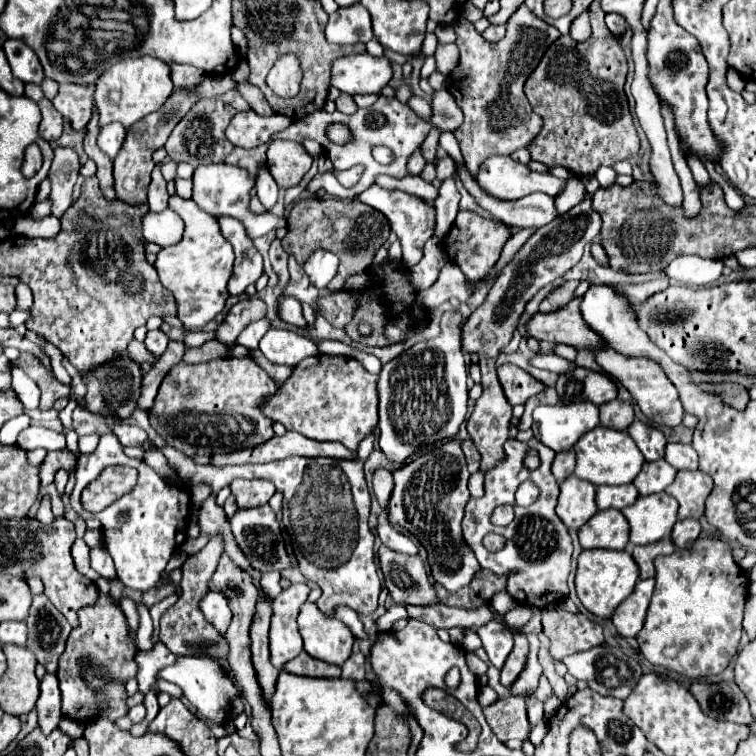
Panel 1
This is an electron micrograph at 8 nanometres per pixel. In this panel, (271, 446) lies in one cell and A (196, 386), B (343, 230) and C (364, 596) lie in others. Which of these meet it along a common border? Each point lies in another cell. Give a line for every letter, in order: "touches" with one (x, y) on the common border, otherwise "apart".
A: touches (244, 448)
B: apart
C: touches (283, 459)

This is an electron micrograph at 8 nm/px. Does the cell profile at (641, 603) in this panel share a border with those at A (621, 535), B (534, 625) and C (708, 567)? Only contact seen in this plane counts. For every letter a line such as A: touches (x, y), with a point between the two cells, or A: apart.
A: apart
B: apart
C: touches (647, 607)

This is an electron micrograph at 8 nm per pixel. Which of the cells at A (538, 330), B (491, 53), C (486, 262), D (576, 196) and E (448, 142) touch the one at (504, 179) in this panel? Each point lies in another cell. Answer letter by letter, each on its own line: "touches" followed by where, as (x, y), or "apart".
A: apart
B: touches (489, 157)
C: apart
D: touches (561, 189)
E: apart

